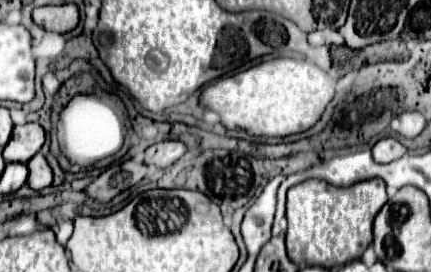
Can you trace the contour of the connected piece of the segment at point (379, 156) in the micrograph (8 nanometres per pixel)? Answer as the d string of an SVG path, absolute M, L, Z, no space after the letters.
M381 138L375 146L373 146L373 158L375 162L381 164L389 164L393 160L399 160L407 154L407 148L397 140L397 138Z

